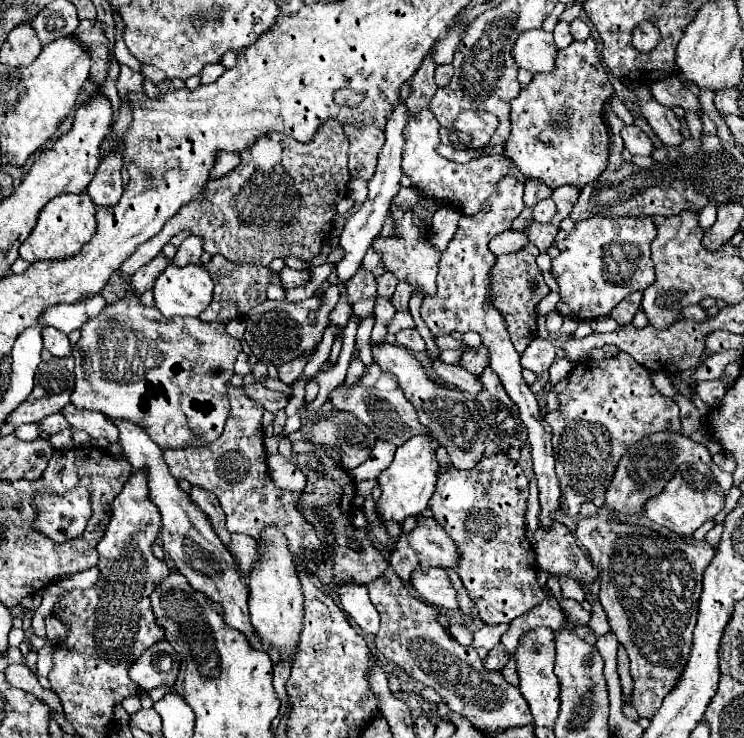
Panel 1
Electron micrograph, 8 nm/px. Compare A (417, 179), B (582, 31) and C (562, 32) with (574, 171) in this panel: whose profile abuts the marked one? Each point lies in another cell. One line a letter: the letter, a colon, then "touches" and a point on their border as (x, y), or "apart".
A: touches (510, 159)
B: touches (582, 39)
C: touches (566, 46)

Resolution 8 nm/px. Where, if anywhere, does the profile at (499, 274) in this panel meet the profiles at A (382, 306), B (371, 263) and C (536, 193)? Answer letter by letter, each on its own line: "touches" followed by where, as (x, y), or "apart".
A: apart
B: apart
C: apart

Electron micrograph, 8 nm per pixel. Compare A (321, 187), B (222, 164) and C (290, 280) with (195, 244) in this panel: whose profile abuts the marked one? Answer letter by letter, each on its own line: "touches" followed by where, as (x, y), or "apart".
A: touches (199, 238)
B: apart
C: apart

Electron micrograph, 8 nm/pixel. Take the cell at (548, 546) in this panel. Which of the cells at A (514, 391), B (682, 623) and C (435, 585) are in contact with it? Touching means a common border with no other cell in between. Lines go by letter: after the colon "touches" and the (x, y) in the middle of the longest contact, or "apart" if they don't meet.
A: touches (547, 526)
B: touches (578, 544)
C: apart

